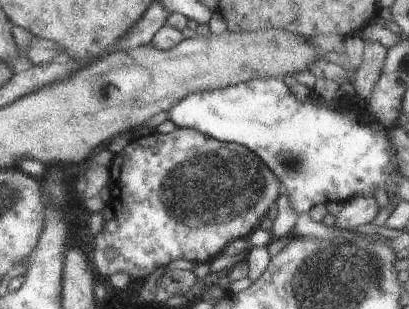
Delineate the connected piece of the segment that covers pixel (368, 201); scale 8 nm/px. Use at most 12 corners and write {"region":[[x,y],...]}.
{"region":[[373,196],[351,197],[333,225],[353,231],[372,222],[379,209]]}

